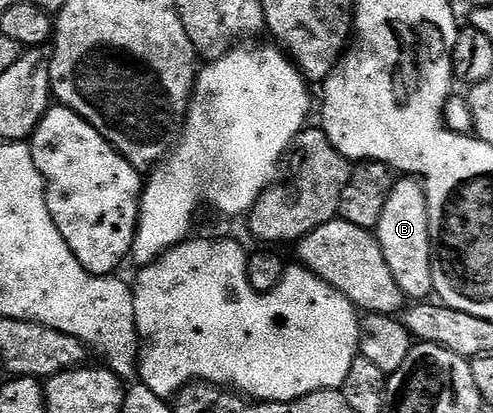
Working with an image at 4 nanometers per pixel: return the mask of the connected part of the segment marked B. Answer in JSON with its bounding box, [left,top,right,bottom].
[375,176,434,299]

